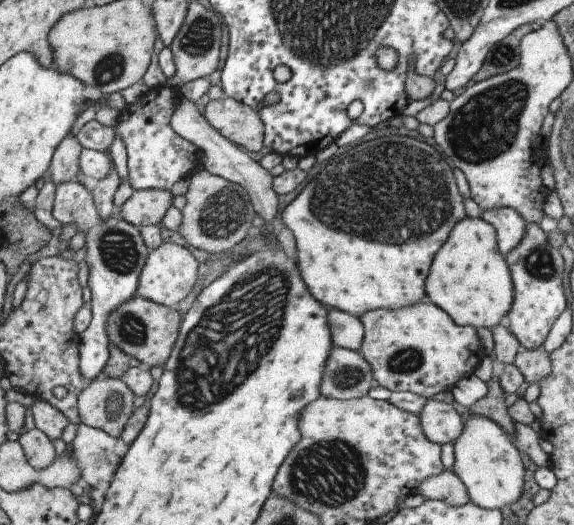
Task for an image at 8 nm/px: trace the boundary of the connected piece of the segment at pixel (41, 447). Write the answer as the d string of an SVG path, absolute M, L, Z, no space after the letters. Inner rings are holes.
M33 428L18 435L16 442L21 446L25 461L33 469L45 469L55 459L53 443L42 431Z

